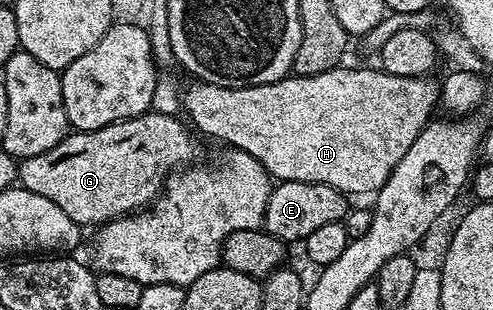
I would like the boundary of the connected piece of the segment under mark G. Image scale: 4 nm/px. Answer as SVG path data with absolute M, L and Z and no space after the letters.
M155 112L99 130L70 132L56 148L21 159L17 163L17 181L21 189L52 200L79 227L94 228L113 218L147 209L163 193L171 173L191 161L194 142L189 133L181 117Z

